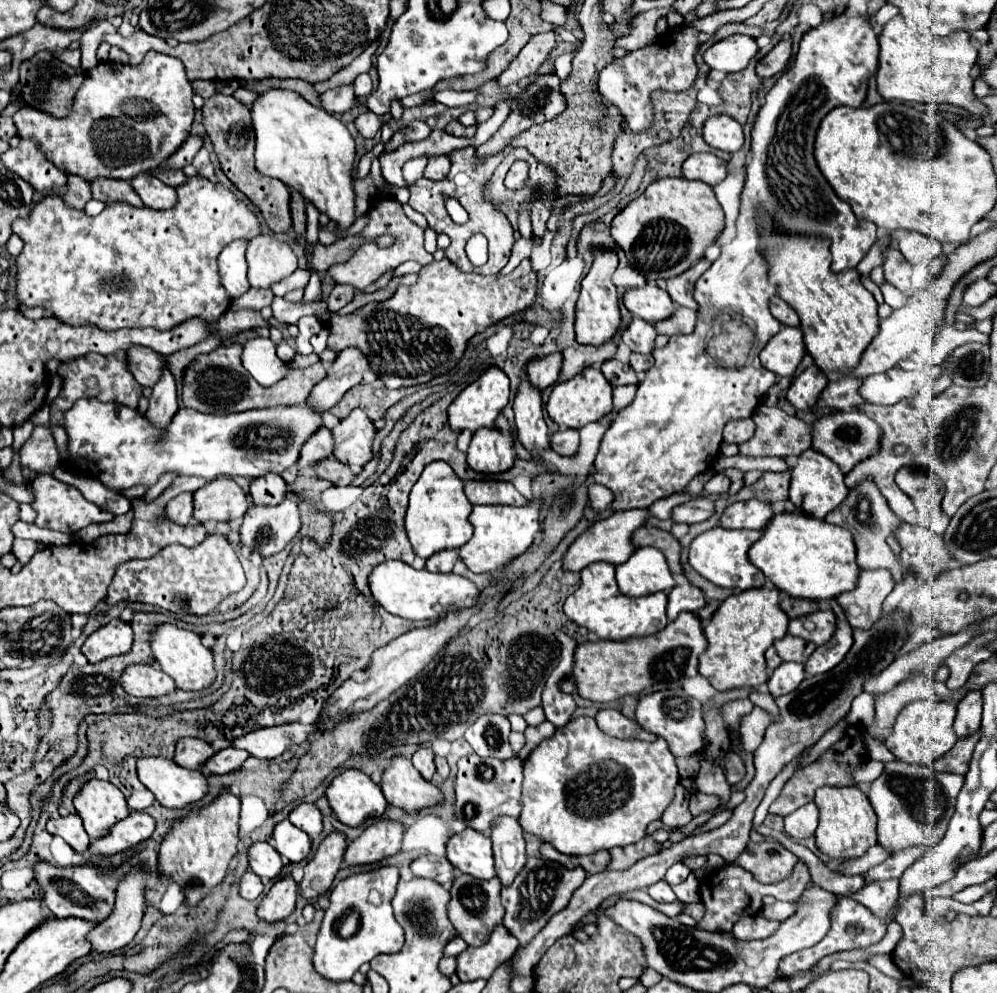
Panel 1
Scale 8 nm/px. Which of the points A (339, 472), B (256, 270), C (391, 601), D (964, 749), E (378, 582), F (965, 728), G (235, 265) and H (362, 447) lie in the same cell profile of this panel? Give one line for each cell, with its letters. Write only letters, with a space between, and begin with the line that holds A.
A
B
C E
D
F
G
H

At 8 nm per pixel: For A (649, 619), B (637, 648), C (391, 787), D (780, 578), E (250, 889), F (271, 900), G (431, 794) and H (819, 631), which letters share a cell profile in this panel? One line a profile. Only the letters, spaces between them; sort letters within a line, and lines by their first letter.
A
B
C G
D
E
F
H

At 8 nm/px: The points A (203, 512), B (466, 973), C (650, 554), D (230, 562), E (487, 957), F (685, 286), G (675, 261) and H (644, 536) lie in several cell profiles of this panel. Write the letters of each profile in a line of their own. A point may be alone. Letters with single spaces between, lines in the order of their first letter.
A
B E
C
D
F
G
H

